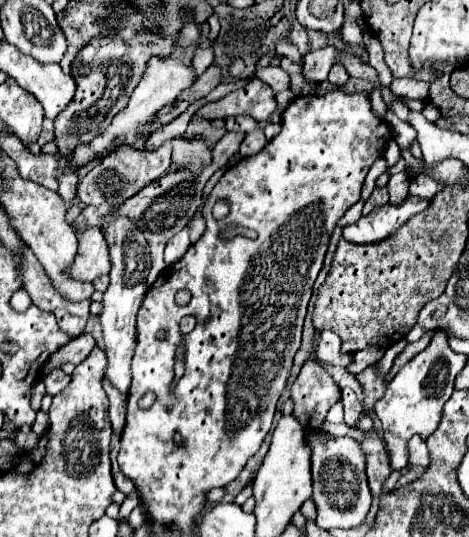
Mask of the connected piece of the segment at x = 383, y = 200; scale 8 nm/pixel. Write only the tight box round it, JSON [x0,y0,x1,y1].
[364,187,388,215]

